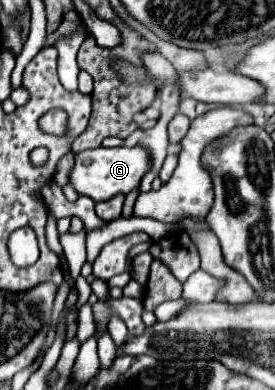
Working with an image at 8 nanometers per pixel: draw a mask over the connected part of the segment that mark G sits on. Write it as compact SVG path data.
M120 146L120 148L96 148L96 150L84 150L76 154L76 164L70 174L70 184L76 188L78 194L90 196L94 202L104 202L118 194L128 194L136 188L140 188L142 178L148 174L152 166L152 156L142 146Z

